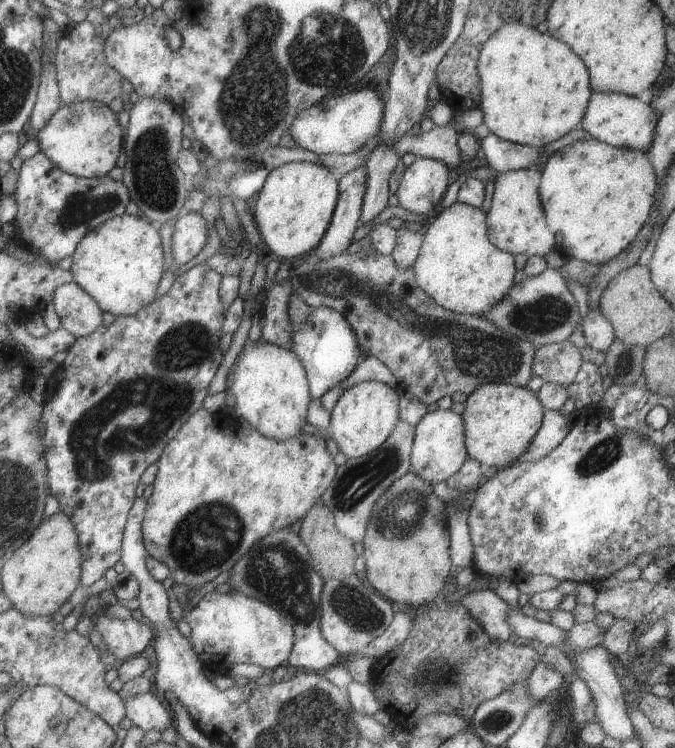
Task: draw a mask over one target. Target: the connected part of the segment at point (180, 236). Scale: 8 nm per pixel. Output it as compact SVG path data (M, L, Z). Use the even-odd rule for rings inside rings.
M198 212L181 214L171 234L172 264L181 268L185 262L191 260L201 251L207 242L206 222Z

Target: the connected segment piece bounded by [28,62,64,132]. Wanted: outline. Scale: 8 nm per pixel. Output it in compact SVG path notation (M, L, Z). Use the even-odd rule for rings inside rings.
M51 62L41 65L39 74L39 86L36 94L36 101L28 121L31 128L39 132L49 118L63 106L59 92L57 91L57 80L55 80L55 66Z

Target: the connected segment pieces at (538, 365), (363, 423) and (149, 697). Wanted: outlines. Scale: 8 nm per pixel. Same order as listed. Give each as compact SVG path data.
M565 339L558 343L541 345L535 350L532 376L540 376L543 383L551 382L564 387L573 382L582 363L580 349Z
M361 381L344 390L330 412L328 432L338 452L347 459L371 452L389 436L398 420L398 397L395 390L377 381Z
M152 691L125 700L123 706L126 717L145 732L148 730L161 732L169 726L175 726L174 714L171 710L165 710Z

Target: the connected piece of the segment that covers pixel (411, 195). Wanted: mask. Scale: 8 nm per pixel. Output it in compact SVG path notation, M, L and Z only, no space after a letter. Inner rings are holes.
M415 157L401 175L396 192L398 204L413 214L435 209L447 190L449 170L440 160Z

